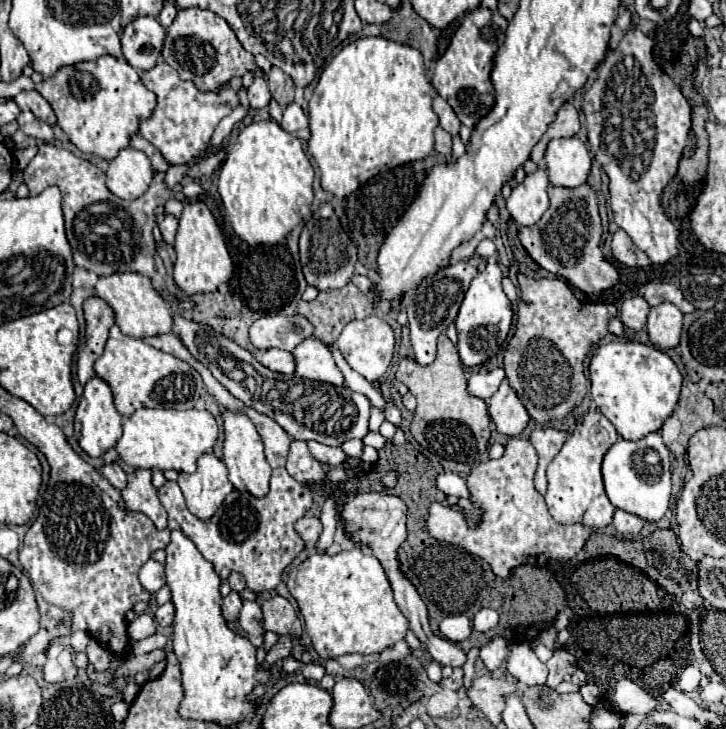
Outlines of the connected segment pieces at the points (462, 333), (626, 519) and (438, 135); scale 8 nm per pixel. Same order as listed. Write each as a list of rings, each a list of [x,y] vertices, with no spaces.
[[[487,263],[487,269],[481,271],[471,281],[471,285],[465,293],[459,315],[455,319],[457,333],[459,333],[457,353],[459,353],[463,367],[477,367],[477,365],[485,363],[487,359],[495,357],[501,349],[499,341],[507,339],[511,319],[513,319],[513,309],[511,309],[511,301],[505,297],[503,289],[501,289],[501,279],[503,279],[503,273],[501,273],[499,265]]]
[[[617,509],[615,515],[613,515],[613,525],[615,529],[622,534],[631,534],[633,537],[637,537],[641,531],[641,527],[645,525],[643,519],[639,519],[637,515],[631,515],[627,511]]]
[[[441,127],[435,129],[435,151],[445,155],[447,159],[451,157],[451,135],[447,131],[443,131]]]

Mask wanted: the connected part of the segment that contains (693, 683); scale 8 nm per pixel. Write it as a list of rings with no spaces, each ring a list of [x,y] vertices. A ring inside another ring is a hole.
[[[689,665],[679,677],[677,687],[682,691],[691,692],[696,689],[701,681],[701,674],[698,668]]]

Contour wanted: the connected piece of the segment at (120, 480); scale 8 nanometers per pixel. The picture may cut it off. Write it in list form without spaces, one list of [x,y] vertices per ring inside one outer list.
[[[117,463],[103,465],[103,467],[99,469],[99,473],[101,473],[115,489],[123,489],[125,483],[127,483],[127,475],[125,475],[125,471],[123,471]]]

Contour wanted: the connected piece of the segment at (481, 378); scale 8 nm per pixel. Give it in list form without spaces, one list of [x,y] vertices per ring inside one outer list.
[[[493,369],[489,373],[473,373],[471,379],[469,379],[467,389],[469,389],[471,395],[487,401],[499,389],[503,377],[505,377],[503,369]]]

